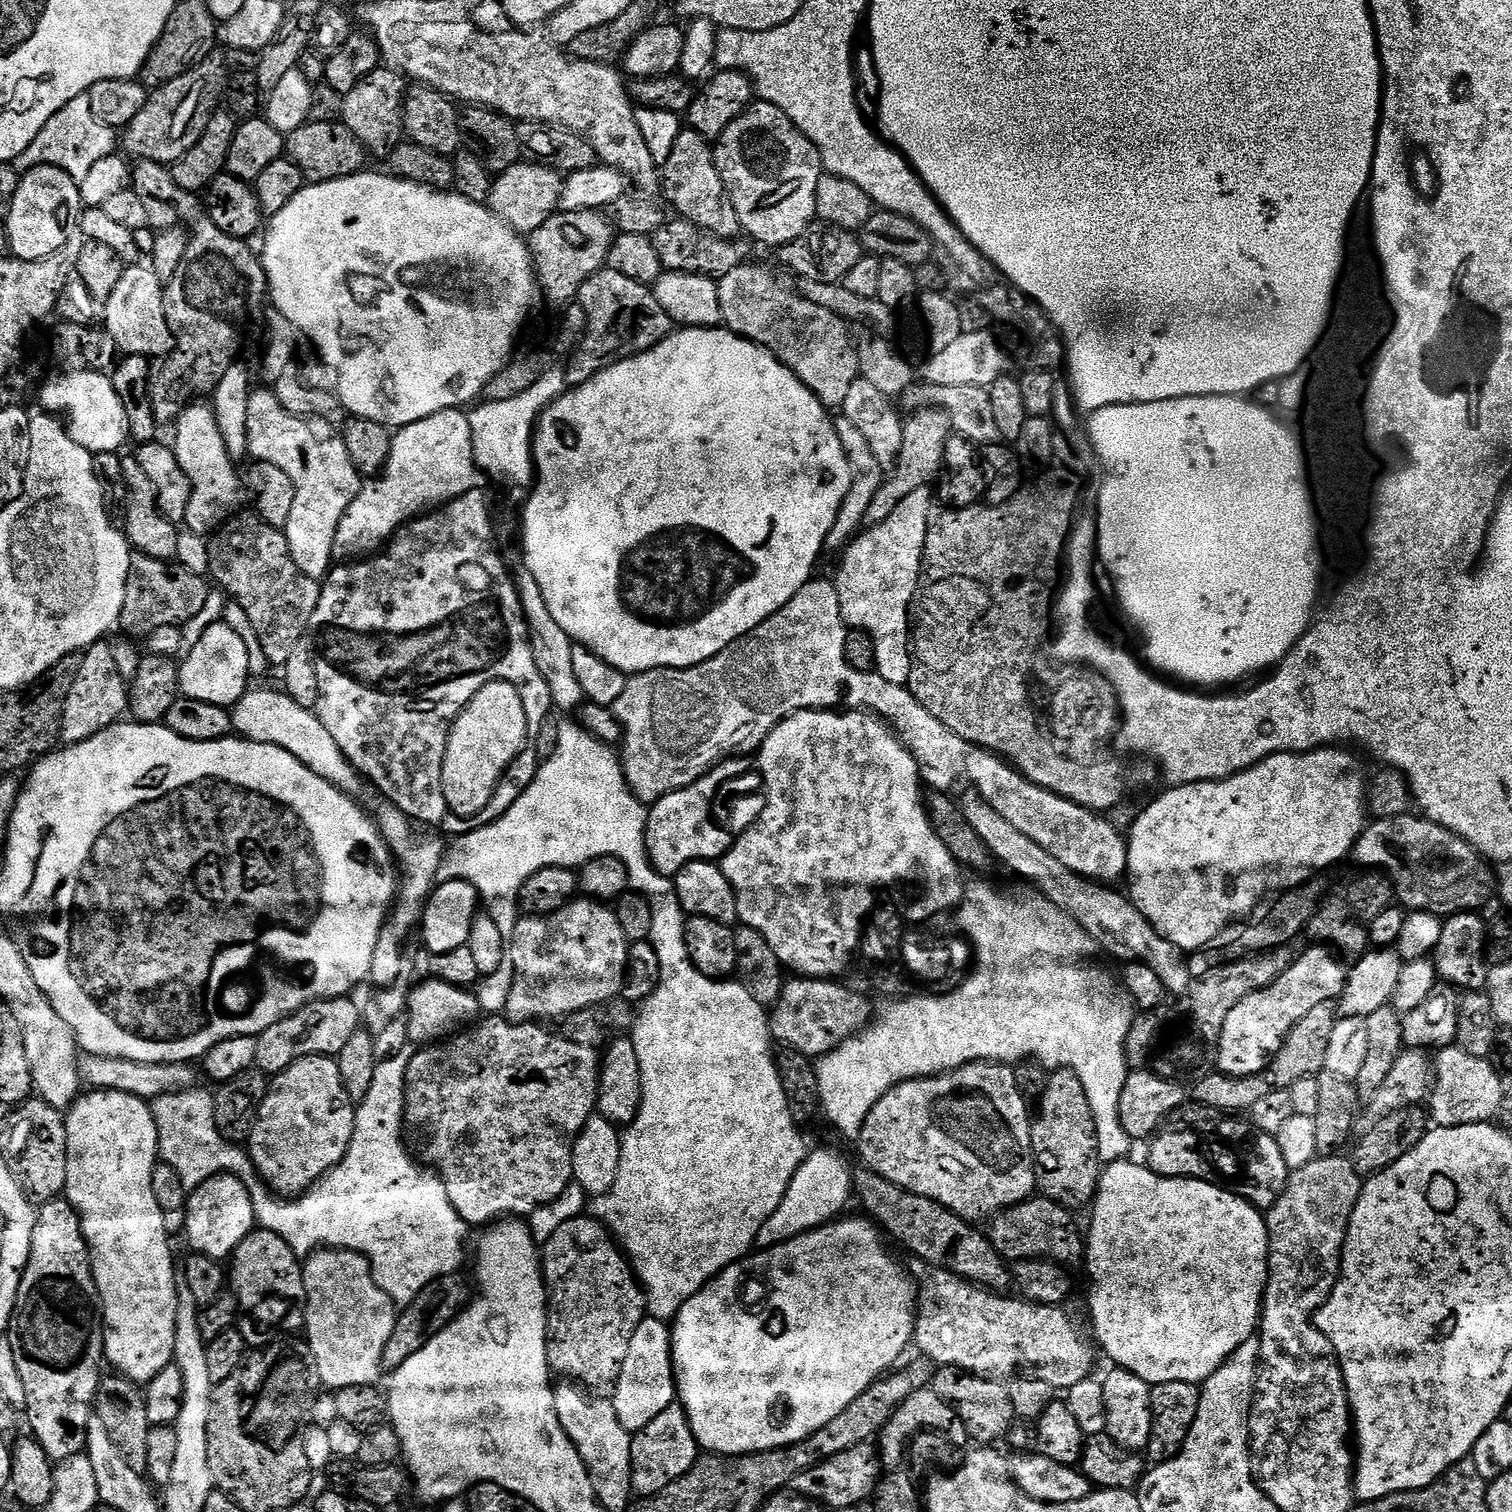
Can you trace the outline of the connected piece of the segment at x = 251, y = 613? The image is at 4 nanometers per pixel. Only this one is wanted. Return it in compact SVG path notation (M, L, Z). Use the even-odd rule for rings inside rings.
M237 514L227 520L222 527L208 540L210 550L211 579L217 580L219 587L237 604L246 610L254 630L258 630L258 642L262 642L262 650L266 654L269 665L283 666L287 664L290 654L294 654L294 646L304 636L309 635L314 610L318 606L321 585L302 570L298 570L298 562L290 554L290 546L281 529L270 526L261 516L255 514Z

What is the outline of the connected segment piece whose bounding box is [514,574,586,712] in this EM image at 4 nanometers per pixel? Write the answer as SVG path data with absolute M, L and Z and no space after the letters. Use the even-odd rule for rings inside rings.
M527 574L515 577L514 587L521 608L524 609L524 617L528 619L528 631L532 634L532 649L538 662L538 670L542 670L542 678L546 678L546 686L550 686L552 703L557 709L568 712L579 709L585 703L585 696L582 692L582 685L578 682L577 675L574 674L574 641L572 637L554 622L554 614L546 606L542 598L542 592L538 582Z

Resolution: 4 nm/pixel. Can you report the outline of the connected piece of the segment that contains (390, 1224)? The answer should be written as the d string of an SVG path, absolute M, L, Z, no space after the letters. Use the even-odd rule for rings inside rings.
M405 1050L377 1063L370 1094L356 1109L356 1129L346 1158L295 1198L273 1194L256 1175L247 1151L239 1143L224 1139L214 1122L213 1093L203 1092L200 1086L151 1101L158 1126L159 1159L178 1170L182 1186L189 1190L220 1173L238 1176L249 1190L256 1224L263 1231L278 1234L301 1258L323 1248L361 1252L372 1263L377 1286L393 1304L409 1304L439 1276L461 1271L464 1239L470 1232L470 1225L450 1206L440 1177L431 1167L417 1163L402 1135L404 1082L411 1061L412 1052Z

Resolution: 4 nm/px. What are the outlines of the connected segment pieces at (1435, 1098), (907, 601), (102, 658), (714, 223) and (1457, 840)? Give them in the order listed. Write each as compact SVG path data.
M1458 1046L1439 1049L1434 1056L1434 1079L1426 1101L1431 1123L1437 1128L1453 1128L1495 1121L1504 1104L1504 1084L1499 1075L1491 1059L1474 1058L1474 1054L1466 1054Z
M931 487L902 498L886 522L871 525L843 553L840 573L834 576L838 602L849 629L868 633L876 644L875 671L886 682L907 685L912 679L910 613L924 566L928 526L933 519Z
M97 642L90 645L83 653L82 670L78 670L78 678L74 678L74 687L70 689L70 698L66 698L66 710L62 714L60 740L65 745L86 742L86 738L94 738L102 730L117 723L123 712L129 711L128 693L130 684L118 670L118 662L114 662L114 650L108 642Z
M684 126L681 127L680 133L678 134L678 139L674 142L674 150L670 150L670 158L666 158L666 162L662 166L662 193L668 198L667 203L670 205L672 203L672 208L677 217L683 218L690 221L692 224L696 224L703 232L711 232L714 236L725 236L728 240L735 240L741 235L742 229L740 226L740 219L738 218L738 210L734 210L734 202L728 196L728 191L726 186L722 182L722 174L718 174L718 166L716 165L716 153L714 151L713 145L709 142L705 136L698 134L692 128Z
M1405 814L1386 818L1373 819L1356 839L1356 844L1350 853L1351 859L1356 859L1364 870L1375 870L1383 873L1389 883L1395 899L1405 909L1414 912L1433 912L1435 916L1447 918L1453 912L1461 910L1480 910L1488 899L1494 896L1494 872L1487 860L1475 852L1458 834L1438 826L1432 820L1424 819L1423 815Z

